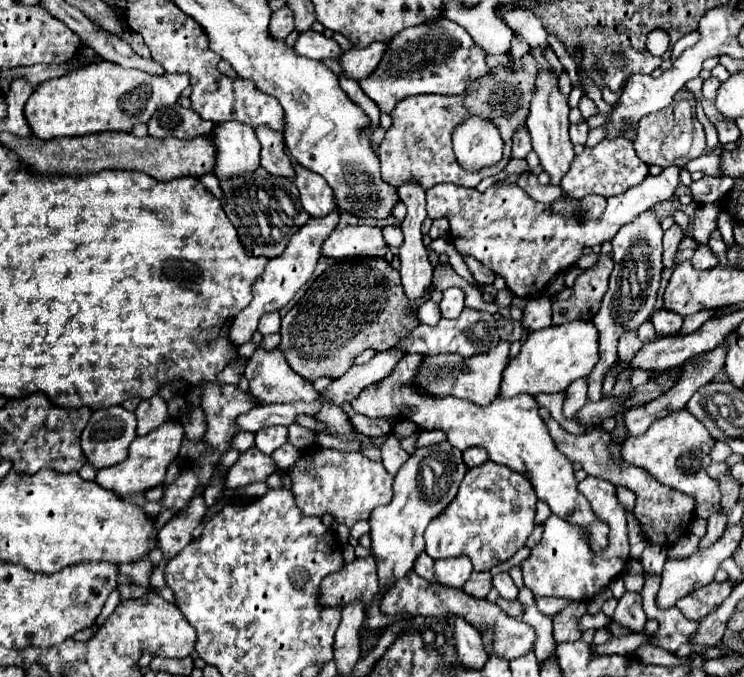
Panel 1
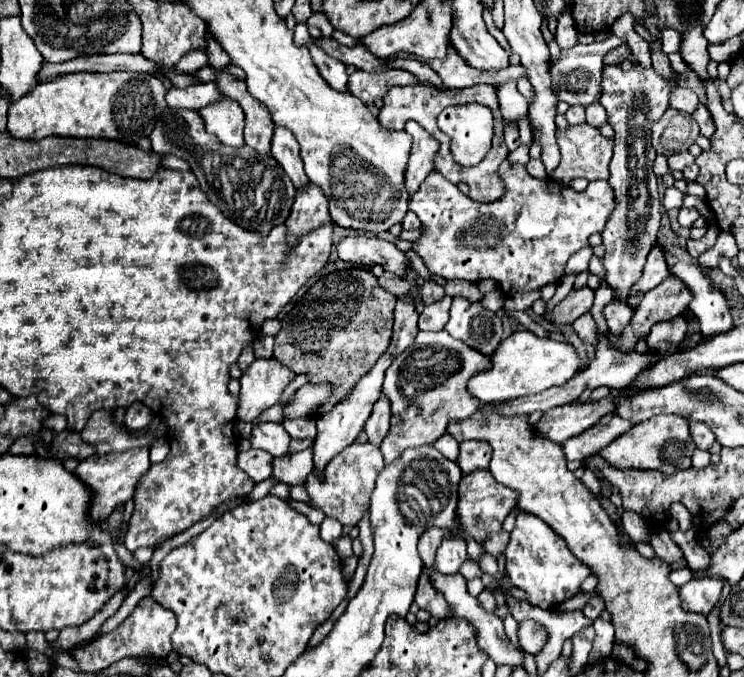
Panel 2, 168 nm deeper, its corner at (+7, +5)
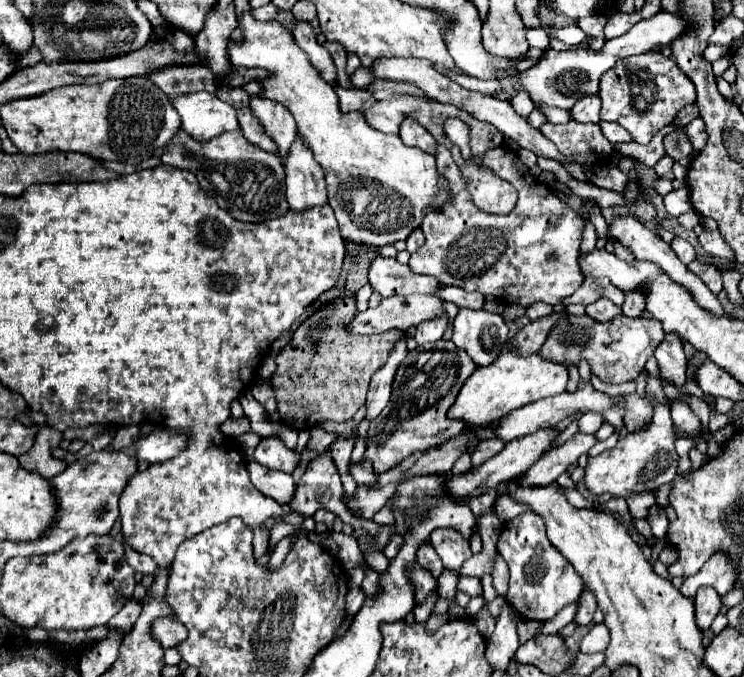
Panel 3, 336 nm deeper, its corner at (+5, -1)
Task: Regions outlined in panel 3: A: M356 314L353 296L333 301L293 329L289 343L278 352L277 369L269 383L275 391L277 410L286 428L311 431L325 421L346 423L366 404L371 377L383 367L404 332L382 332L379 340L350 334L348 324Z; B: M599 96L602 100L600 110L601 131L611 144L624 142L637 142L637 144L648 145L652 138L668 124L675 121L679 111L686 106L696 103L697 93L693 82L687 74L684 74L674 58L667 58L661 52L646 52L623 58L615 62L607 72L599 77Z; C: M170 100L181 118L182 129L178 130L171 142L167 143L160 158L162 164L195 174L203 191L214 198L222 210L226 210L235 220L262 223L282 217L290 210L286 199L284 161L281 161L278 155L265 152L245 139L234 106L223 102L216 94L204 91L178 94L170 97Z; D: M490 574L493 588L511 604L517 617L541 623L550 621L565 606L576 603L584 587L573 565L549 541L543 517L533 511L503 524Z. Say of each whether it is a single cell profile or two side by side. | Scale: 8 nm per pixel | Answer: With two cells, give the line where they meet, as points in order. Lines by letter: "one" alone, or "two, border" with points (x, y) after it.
A: one
B: two, border (600, 121), (611, 120), (616, 122), (633, 140)
C: two, border (181, 129), (198, 141), (207, 141), (220, 133), (239, 129)
D: two, border (497, 552), (509, 570), (507, 591), (504, 598)

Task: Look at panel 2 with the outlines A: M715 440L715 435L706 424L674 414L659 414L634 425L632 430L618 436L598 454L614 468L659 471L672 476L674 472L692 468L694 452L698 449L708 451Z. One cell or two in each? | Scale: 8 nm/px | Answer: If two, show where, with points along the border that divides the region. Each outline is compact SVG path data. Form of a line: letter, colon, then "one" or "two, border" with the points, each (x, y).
A: two, border (690, 420), (688, 422), (688, 429), (691, 441), (698, 448)

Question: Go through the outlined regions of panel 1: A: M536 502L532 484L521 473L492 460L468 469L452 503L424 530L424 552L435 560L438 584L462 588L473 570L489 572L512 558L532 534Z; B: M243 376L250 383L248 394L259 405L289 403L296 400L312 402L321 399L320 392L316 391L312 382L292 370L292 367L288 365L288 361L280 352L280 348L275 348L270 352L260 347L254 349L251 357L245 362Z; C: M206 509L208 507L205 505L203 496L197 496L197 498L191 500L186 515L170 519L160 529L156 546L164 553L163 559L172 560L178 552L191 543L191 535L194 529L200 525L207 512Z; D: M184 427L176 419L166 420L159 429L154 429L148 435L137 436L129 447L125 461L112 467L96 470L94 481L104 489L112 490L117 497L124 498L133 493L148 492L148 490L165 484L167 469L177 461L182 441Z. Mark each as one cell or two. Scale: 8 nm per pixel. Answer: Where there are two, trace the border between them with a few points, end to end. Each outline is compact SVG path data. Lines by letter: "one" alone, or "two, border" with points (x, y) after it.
A: two, border (435, 560), (443, 557), (466, 555), (473, 569)
B: one
C: one
D: one

